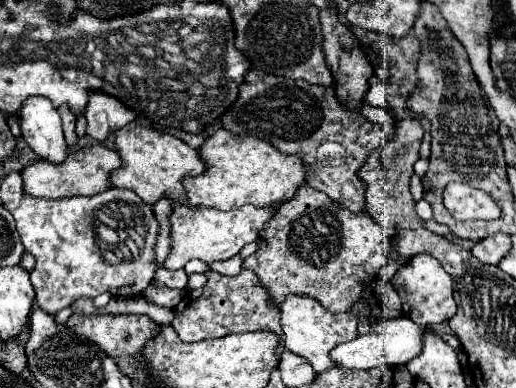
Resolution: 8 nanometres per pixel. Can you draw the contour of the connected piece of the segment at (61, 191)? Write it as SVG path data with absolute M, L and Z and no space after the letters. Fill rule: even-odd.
M84 146L76 152L70 152L68 158L60 164L52 164L48 160L34 160L26 168L22 168L22 180L24 180L24 192L36 198L66 198L66 196L94 196L98 192L104 192L110 182L108 176L112 170L120 166L120 156L102 146Z

